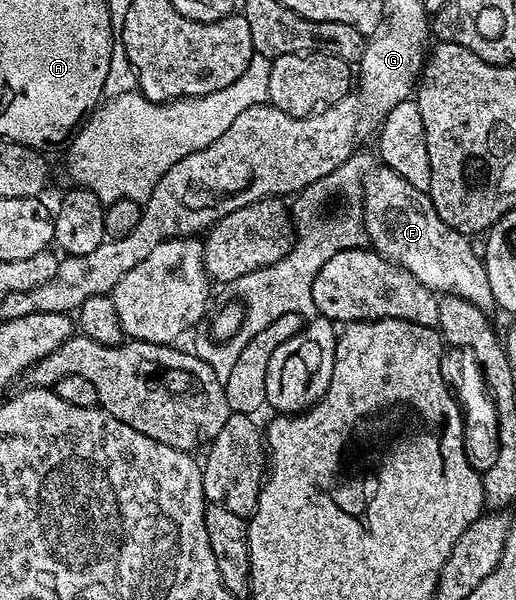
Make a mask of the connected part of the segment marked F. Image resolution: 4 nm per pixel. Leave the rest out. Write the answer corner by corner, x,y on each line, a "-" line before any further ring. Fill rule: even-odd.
377,167
365,176
362,182
364,193
364,217
362,224
366,241
377,253
395,265
401,265
418,283
422,283
431,293
461,297
486,315
497,308
494,295
490,291
481,254
471,245
463,233
454,231
434,211
434,203
427,193
418,191
402,175
387,167

